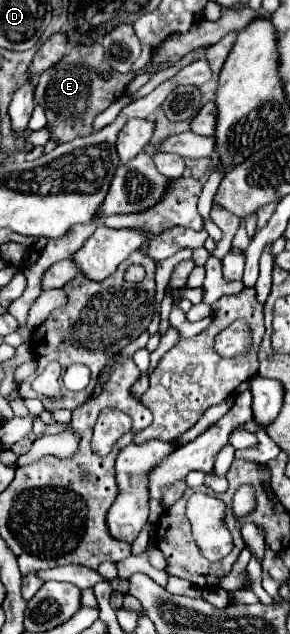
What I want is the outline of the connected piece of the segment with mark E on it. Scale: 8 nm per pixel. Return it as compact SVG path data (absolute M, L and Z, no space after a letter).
M101 45L71 49L71 53L47 69L35 85L35 103L45 109L51 141L67 143L79 135L89 135L93 131L93 119L123 95L131 77L133 73L121 75L107 65Z

